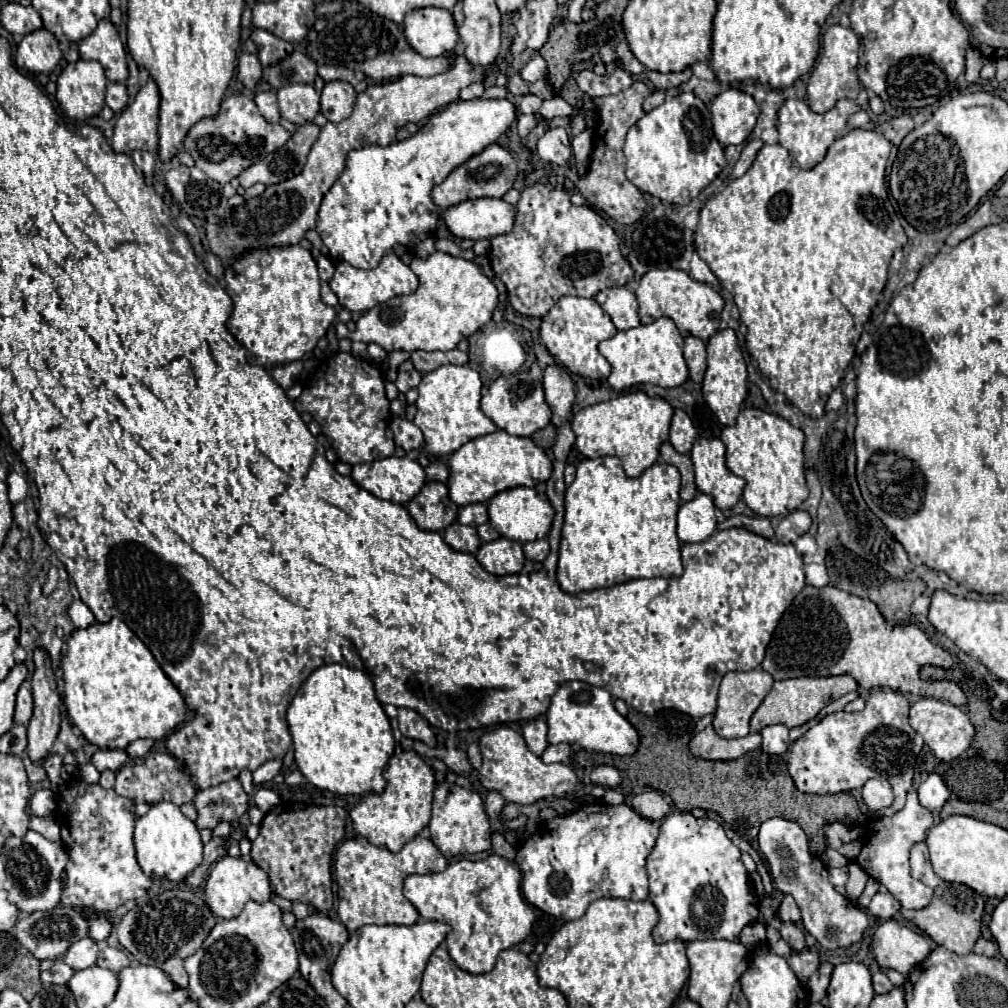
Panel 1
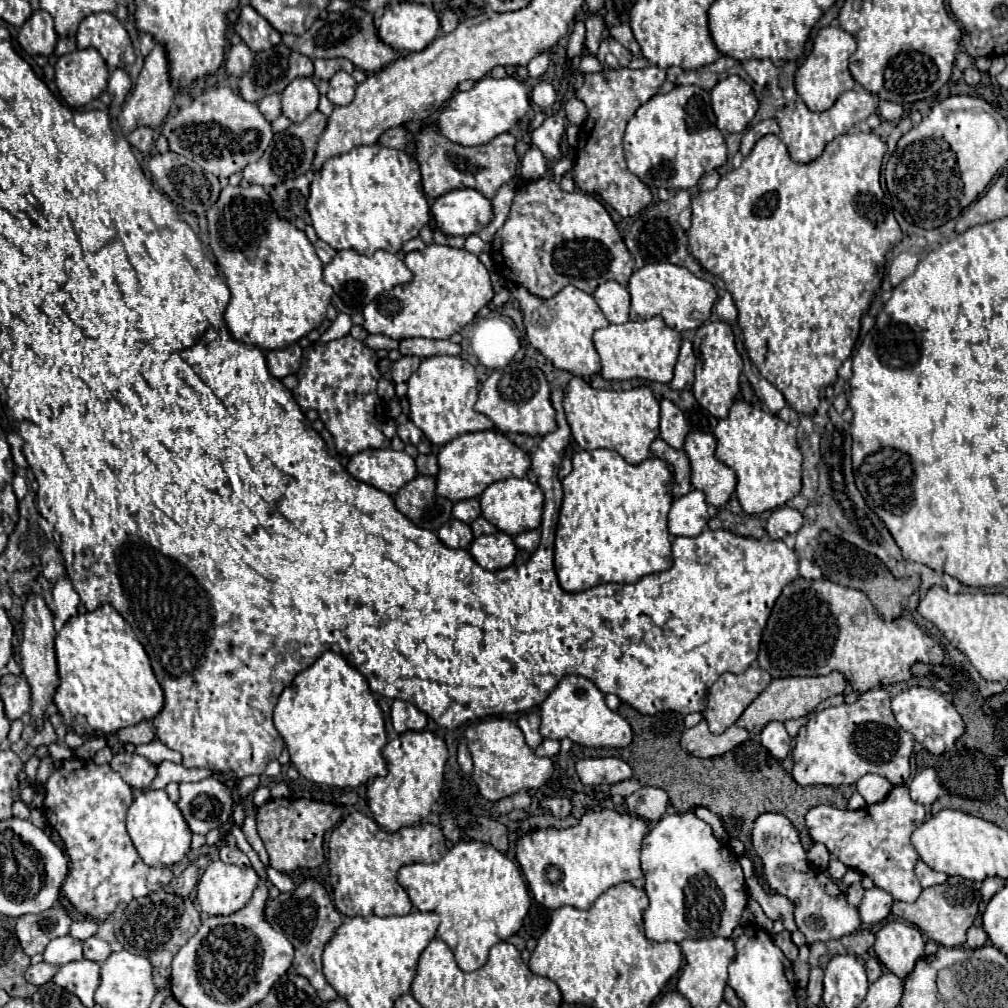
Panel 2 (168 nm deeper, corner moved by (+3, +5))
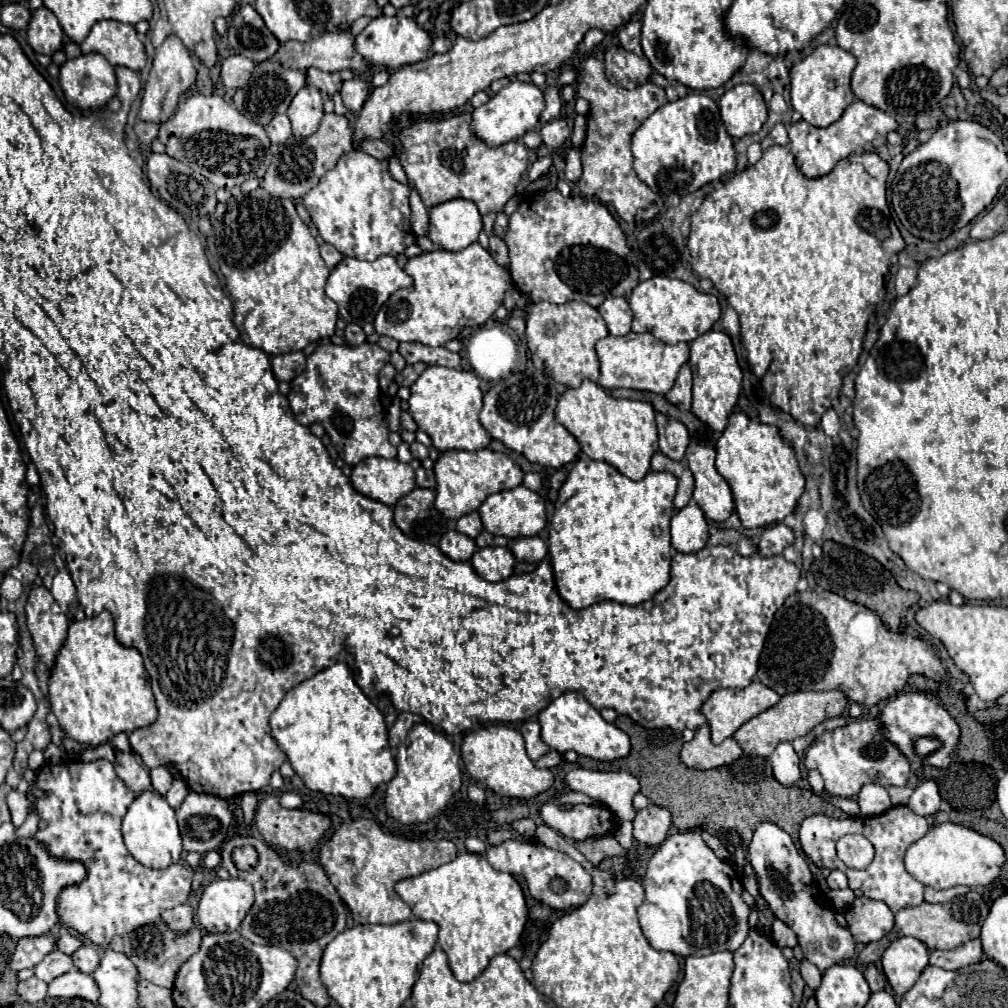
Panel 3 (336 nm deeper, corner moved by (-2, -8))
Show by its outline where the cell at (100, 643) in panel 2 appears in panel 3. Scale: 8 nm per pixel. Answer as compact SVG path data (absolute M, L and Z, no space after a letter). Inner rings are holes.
M102 611L100 615L86 621L74 619L70 623L66 643L56 657L54 669L48 679L48 701L64 733L86 747L98 747L102 743L108 743L114 735L122 731L132 733L134 729L148 727L158 719L158 709L148 681L148 673L144 669L142 655L136 647L126 647L116 639L114 619L108 611Z

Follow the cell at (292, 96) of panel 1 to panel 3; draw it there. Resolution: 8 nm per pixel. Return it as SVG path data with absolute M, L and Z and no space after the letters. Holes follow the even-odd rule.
M312 85L302 87L288 107L288 117L292 121L294 137L310 137L324 115L320 91Z

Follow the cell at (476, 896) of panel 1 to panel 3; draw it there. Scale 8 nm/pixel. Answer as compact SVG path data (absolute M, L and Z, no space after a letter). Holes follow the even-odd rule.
M460 853L452 863L402 879L396 893L418 919L434 921L440 927L438 945L448 955L456 979L464 983L474 981L492 957L517 946L528 921L528 905L520 883L510 873L496 871L478 853Z

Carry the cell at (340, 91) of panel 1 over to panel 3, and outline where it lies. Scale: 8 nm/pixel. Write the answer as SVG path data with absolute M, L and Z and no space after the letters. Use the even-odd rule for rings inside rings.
M352 79L352 81L344 81L342 89L340 89L340 95L342 95L342 101L344 101L344 107L352 113L358 113L364 105L364 101L368 99L370 95L370 83L368 81L362 81L362 79Z

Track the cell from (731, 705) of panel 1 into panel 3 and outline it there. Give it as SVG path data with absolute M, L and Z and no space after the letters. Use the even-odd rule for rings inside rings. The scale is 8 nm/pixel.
M754 679L746 689L718 689L714 691L708 701L702 705L702 713L708 719L710 731L712 731L712 743L722 743L726 737L732 737L746 721L756 717L758 713L766 711L768 707L776 705L780 701L780 695Z

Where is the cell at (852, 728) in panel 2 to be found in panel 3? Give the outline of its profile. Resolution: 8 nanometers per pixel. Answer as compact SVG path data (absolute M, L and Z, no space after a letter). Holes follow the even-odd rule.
M870 715L866 719L852 721L846 727L836 727L832 731L824 731L824 733L816 735L814 743L806 749L804 765L806 765L806 771L816 769L822 775L824 789L834 797L854 797L854 795L858 795L858 791L866 783L876 783L876 785L882 785L882 787L904 787L910 779L908 759L904 757L904 753L892 741L886 739L886 735L882 731L882 723L874 715Z

